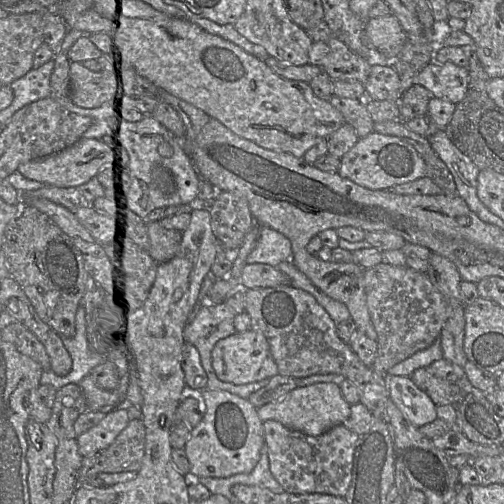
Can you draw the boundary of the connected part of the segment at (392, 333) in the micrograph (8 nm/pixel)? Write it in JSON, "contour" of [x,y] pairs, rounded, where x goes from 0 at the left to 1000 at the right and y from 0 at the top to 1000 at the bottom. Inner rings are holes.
{"contour":[[[754,522],[722,536],[720,558],[728,609],[748,661],[748,702],[736,732],[764,748],[774,730],[873,673],[889,605],[845,542],[810,528]]]}

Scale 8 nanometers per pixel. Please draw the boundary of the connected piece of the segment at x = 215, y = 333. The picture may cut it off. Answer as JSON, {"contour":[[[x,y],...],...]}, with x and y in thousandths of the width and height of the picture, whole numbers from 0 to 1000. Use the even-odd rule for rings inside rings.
{"contour":[[[411,599],[409,603],[401,605],[391,619],[381,621],[379,633],[365,651],[363,665],[367,681],[379,681],[393,692],[397,700],[399,722],[409,738],[413,752],[413,772],[448,776],[478,790],[492,792],[500,780],[526,768],[532,762],[534,752],[524,752],[512,758],[484,764],[464,764],[435,754],[421,726],[421,694],[427,683],[435,675],[448,671],[468,659],[464,651],[466,627],[468,621],[448,599],[435,603],[419,603]]]}

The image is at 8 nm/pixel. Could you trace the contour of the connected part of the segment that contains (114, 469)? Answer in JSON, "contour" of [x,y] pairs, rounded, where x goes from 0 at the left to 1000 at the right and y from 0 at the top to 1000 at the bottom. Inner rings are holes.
{"contour":[[[258,833],[218,885],[163,911],[153,960],[163,962],[196,938],[272,938],[282,925],[288,875],[284,833]]]}

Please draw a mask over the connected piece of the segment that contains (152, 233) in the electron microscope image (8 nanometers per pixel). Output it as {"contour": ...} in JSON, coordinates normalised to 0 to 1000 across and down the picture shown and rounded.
{"contour":[[[296,440],[294,498],[302,512],[323,522],[343,514],[357,496],[361,460],[325,452],[317,440]]]}

